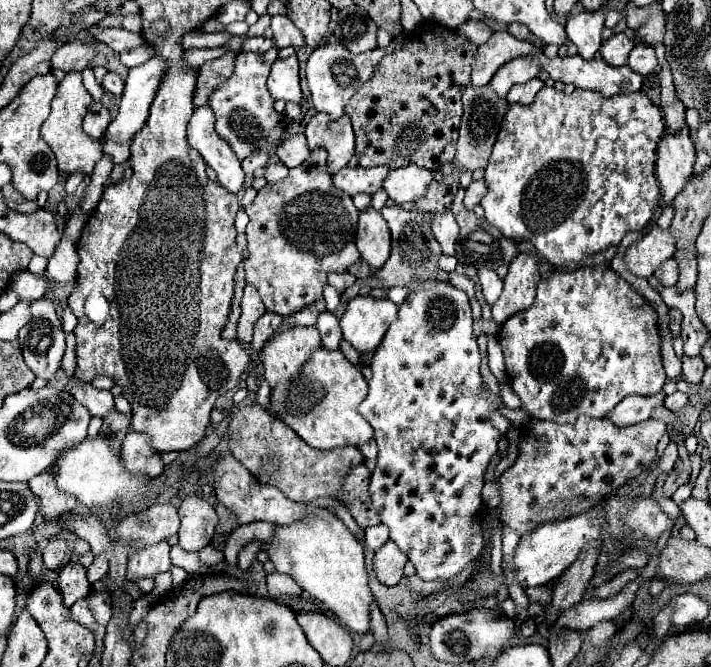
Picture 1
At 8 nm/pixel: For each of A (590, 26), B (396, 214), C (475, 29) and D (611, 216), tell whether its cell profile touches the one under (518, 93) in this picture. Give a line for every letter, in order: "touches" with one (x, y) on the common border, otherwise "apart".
A: apart
B: apart
C: apart
D: touches (531, 101)

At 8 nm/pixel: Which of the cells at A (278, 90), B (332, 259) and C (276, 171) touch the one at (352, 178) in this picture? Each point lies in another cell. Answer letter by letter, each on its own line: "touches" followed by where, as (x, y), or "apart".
A: apart
B: touches (340, 188)
C: apart

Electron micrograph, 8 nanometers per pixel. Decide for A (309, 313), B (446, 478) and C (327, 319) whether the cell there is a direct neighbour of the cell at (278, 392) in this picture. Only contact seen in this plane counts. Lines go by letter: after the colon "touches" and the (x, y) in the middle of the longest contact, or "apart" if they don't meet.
A: apart
B: touches (363, 416)
C: touches (328, 348)

